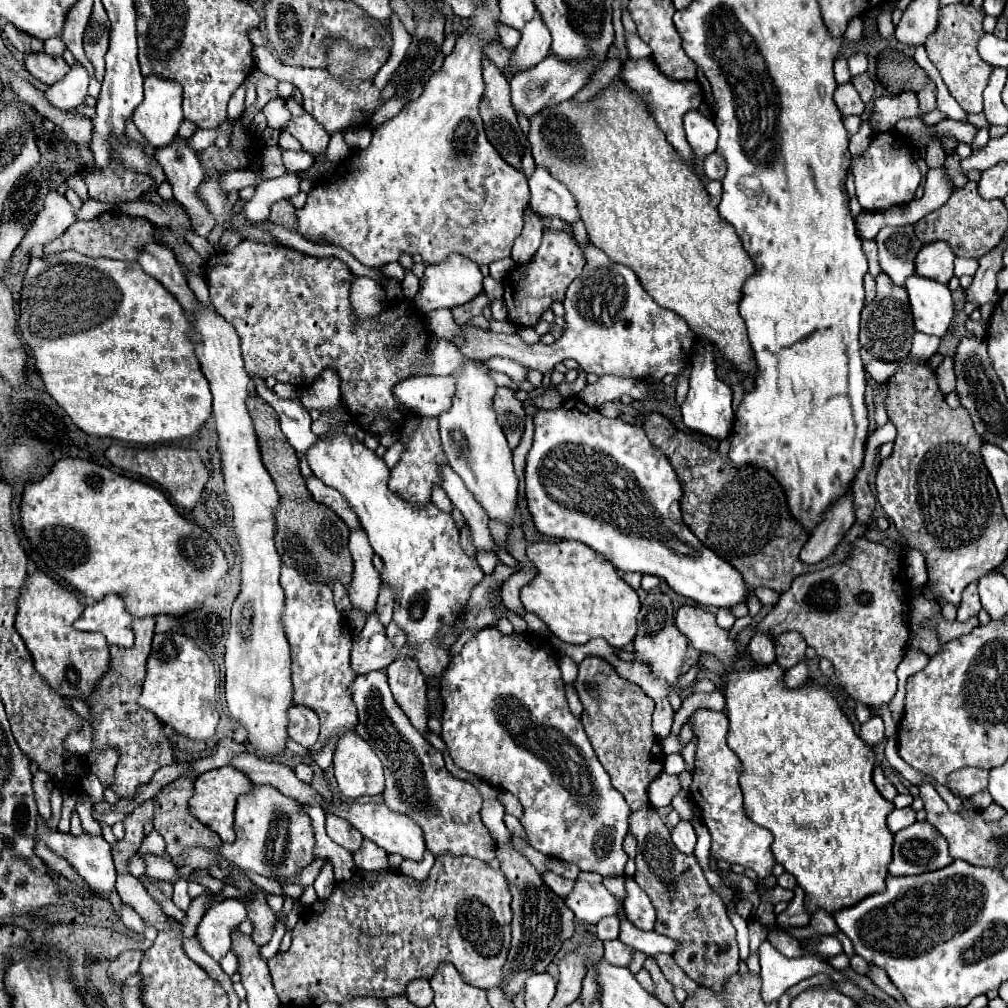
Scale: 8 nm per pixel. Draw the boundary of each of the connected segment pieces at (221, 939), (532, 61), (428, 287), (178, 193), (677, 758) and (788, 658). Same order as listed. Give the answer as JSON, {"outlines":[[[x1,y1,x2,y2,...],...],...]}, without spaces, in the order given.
{"outlines":[[[225,899,211,907,197,927,197,941,201,949,219,961,231,947,231,931,245,919,247,907,239,899]],[[535,15,521,31,521,41,515,47,511,59,511,71,515,73,535,67,549,55,549,47,551,47,549,29,545,27,545,23,541,23,541,15]],[[451,255,445,263,429,265,423,273,419,293,415,295,415,305,419,311,429,313,435,309,453,309,469,303,483,291,483,275,475,263,463,255]],[[177,135,177,139,173,139,173,143,171,143,169,147,159,147,159,149,155,149,155,159,157,159,159,165,163,167,163,171,165,171,165,175,167,175,167,181,169,181,171,187,173,187,173,197,175,197,175,201,179,201,179,203,185,207,185,211,189,213,191,223,193,223,193,227,195,227,195,233,201,235,201,237,207,237,207,235,211,233,211,229,215,227,215,219,213,219,213,215,207,211,207,207,203,205,203,201,197,199,197,195,195,195,197,185,201,183,201,179,205,179,205,169,201,167,199,153,197,153,195,149,191,149,191,147,187,145,187,141]],[[673,753,673,755,667,755,665,757,665,767,663,771,667,775,679,775,681,771,685,771,685,763,683,763,683,757,679,753]],[[781,633,777,637,777,663,785,669,791,669,799,661,805,659,807,643,801,639,801,633]]]}

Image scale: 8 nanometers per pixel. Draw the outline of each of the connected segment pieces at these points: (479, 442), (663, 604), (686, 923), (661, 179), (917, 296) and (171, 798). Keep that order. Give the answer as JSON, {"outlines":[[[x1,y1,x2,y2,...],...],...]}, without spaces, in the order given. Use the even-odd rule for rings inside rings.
{"outlines":[[[467,359,453,377,457,387,453,405,449,411,439,415,439,433,445,457,489,517,511,525,517,503,517,477,513,471,511,449,497,423,497,413,493,411,493,395,497,391,495,379,491,377,487,363,475,359]],[[651,591,647,599,641,605,641,613,637,619,637,635,633,641,634,652,636,652,636,661,647,663,651,667,653,677,661,677,663,681,669,683,669,703,675,712,681,707,681,697,677,693,677,683,681,677,681,665,685,661,685,649,687,649,687,637,679,633,675,627,673,619,673,605,667,595,661,591]],[[645,803,639,811,633,811,629,817,629,835,637,839,637,871,635,871,635,881,641,885,641,889,649,895,655,911,657,911,657,921,655,921,655,931,661,935,667,935,675,941,681,943,681,949,673,953,677,965,699,985,711,987,713,991,721,991,725,985,725,979,737,973,739,965,739,947,735,941,735,927,731,925,727,917,727,907,721,903,721,897,715,895,713,887,707,883,705,873,697,859,693,855,681,855,671,841,671,833,661,819,659,811,651,805]],[[619,81,583,103,569,99,557,107,547,107,529,119,529,123,531,129,527,139,531,143,535,165,545,167,571,191,591,243,605,251,611,261,631,267,643,289,661,307,681,315,695,335,711,339,725,359,753,375,755,361,745,323,737,309,741,287,753,273,753,261,741,247,735,229,711,207,709,193,695,169,683,163,667,143,665,133,655,125,657,121,645,107,643,99]],[[911,275,905,289,909,293,915,329,925,335,943,337,953,317,953,297,947,285]],[[179,777,173,783,169,783,165,789,159,791,155,797,155,819,153,825,161,833,161,837,167,843,167,853,173,863,179,863,183,851,187,847,205,847,205,849,215,849,221,845,221,839,215,831,209,831,203,823,199,823,197,817,193,817,189,809,189,799,193,797,193,781,187,777]]]}

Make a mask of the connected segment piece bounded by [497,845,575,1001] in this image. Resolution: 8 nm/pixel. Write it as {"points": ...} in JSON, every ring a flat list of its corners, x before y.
{"points":[[513,845,497,847,497,859,501,861,501,871,509,881,509,889,513,895,513,941,509,949,507,963,503,967,503,985,501,991,511,1001,525,987,525,979,533,973,541,973,547,969,551,959,561,949,563,941,567,941,575,933,575,915,563,903,559,895,555,895,541,879,541,873,519,853]]}

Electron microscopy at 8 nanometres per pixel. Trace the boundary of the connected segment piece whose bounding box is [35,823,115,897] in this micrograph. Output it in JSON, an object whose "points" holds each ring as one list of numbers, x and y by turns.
{"points":[[45,823,37,825,35,831,35,839,43,841,51,851,55,851,57,855,61,855,63,859,67,859,75,871,103,897,109,891,115,889,115,867,113,867,113,857,111,857,111,845,101,837,101,835,91,835,91,833,83,833,79,837,71,835,71,833,61,833,57,829,49,829]]}

